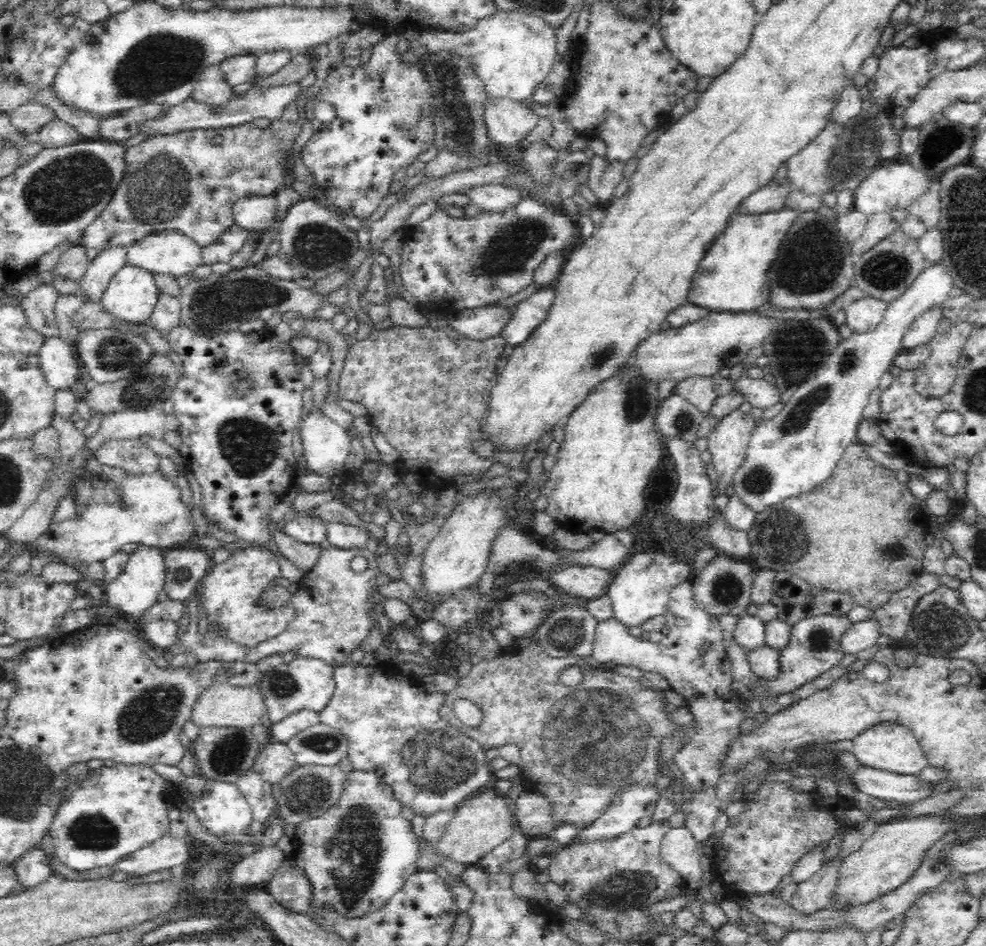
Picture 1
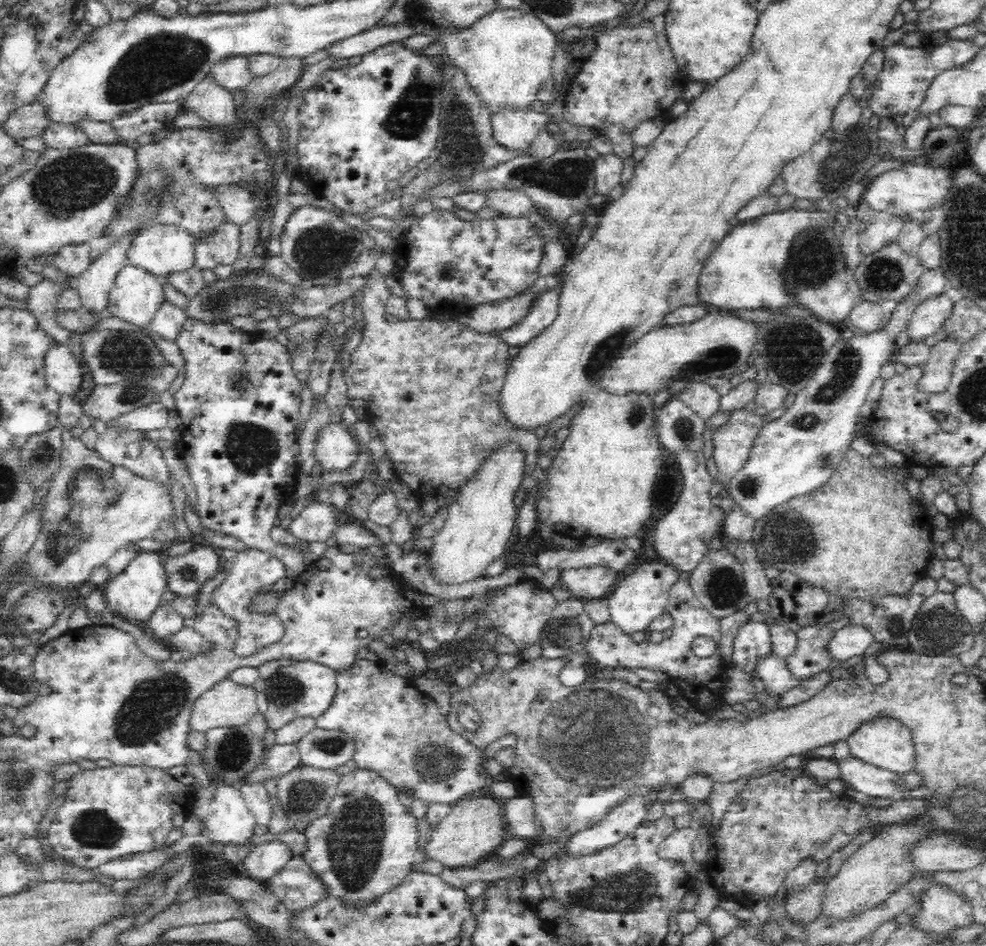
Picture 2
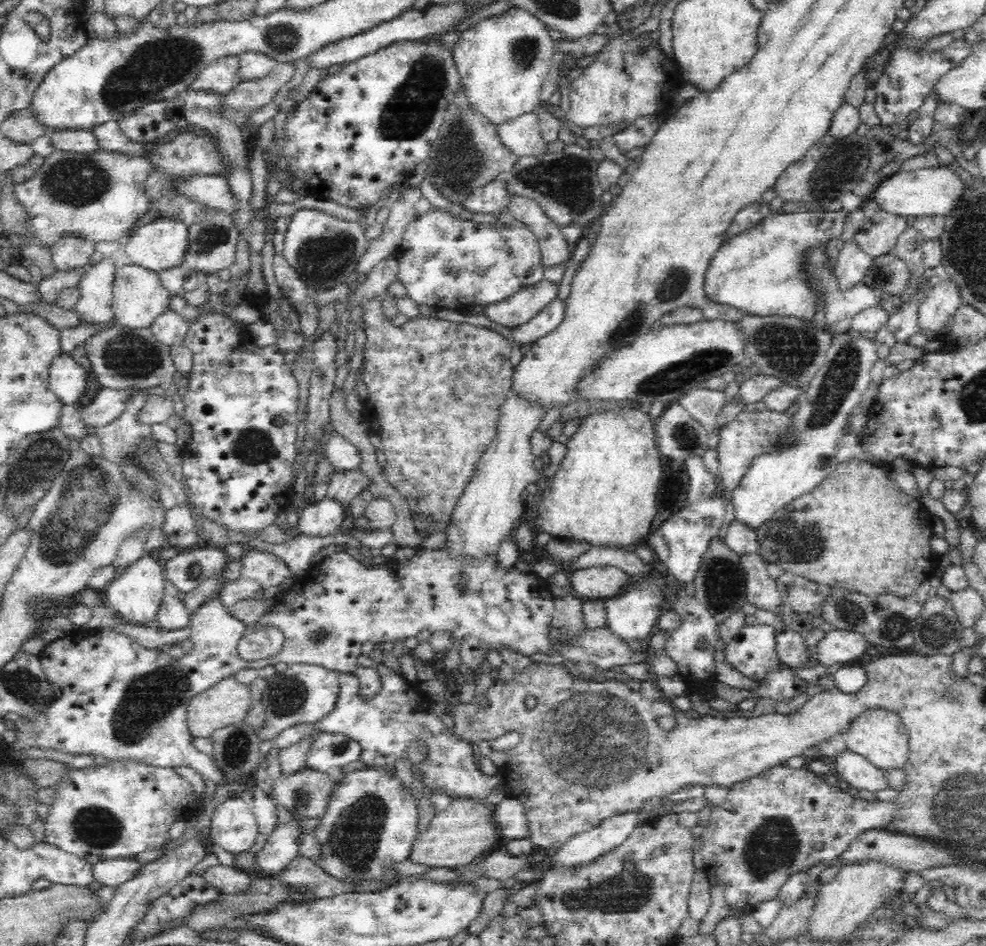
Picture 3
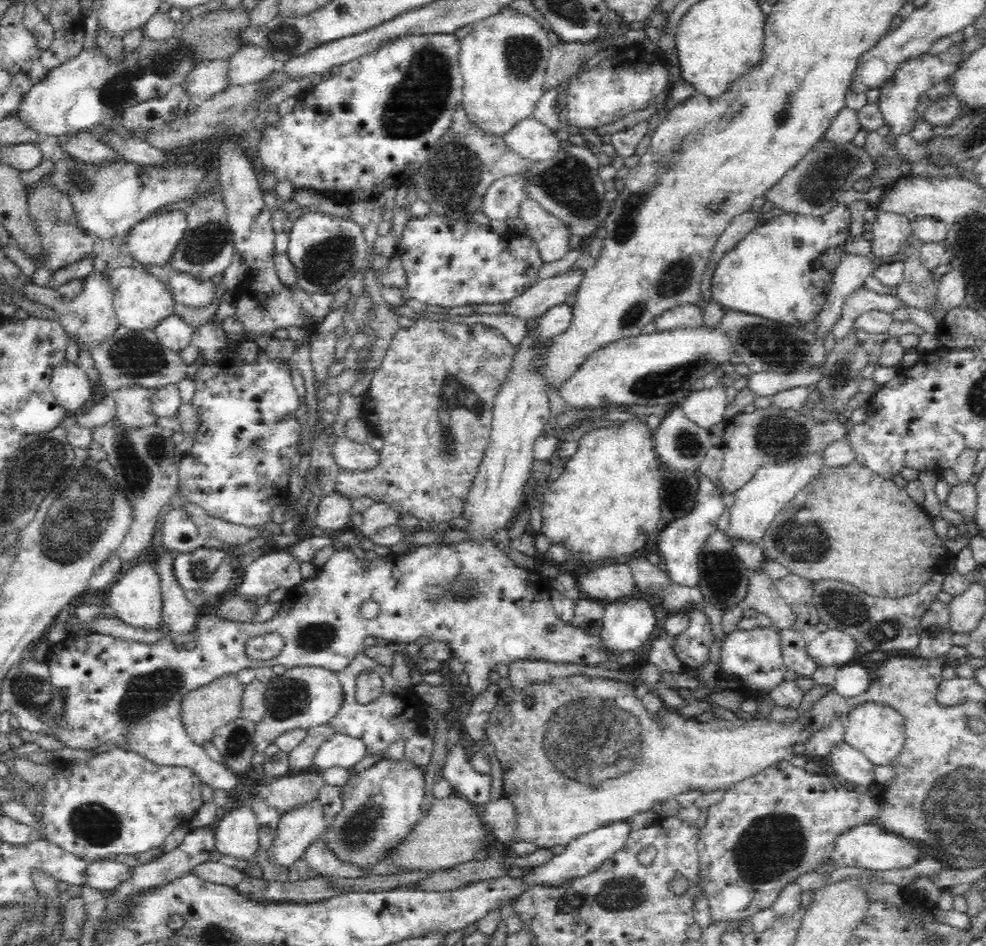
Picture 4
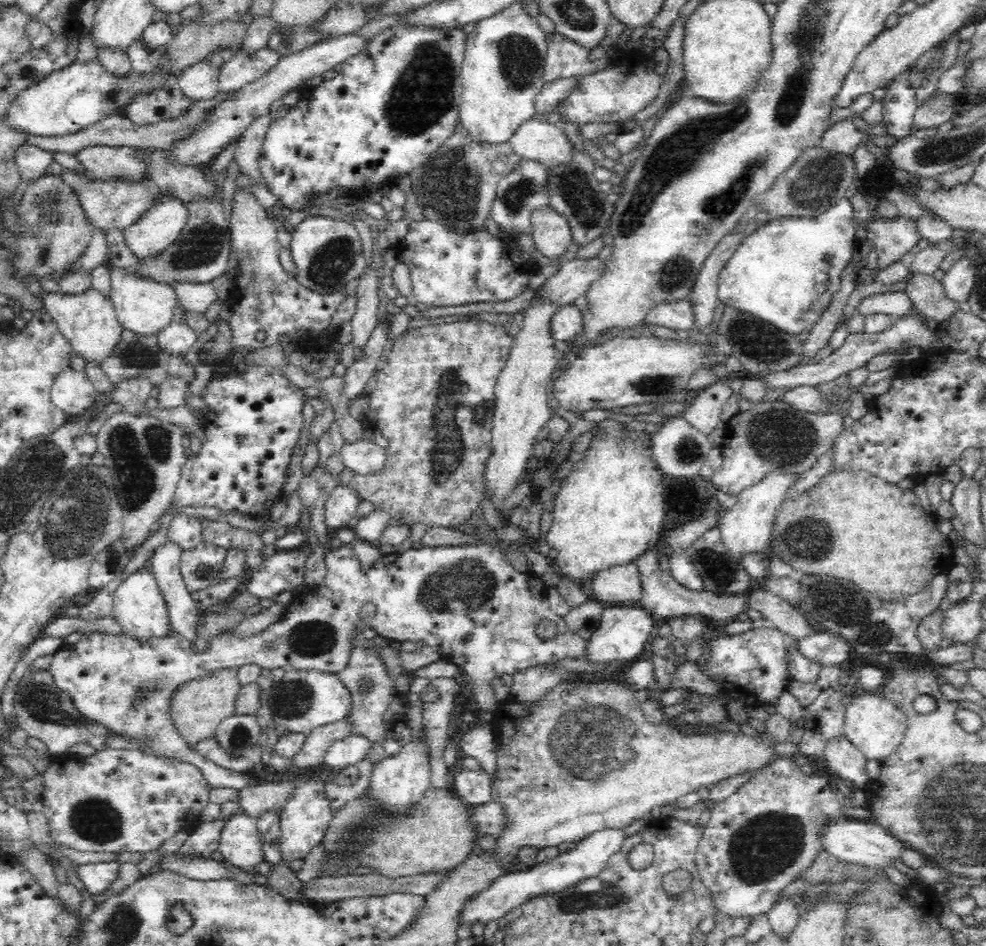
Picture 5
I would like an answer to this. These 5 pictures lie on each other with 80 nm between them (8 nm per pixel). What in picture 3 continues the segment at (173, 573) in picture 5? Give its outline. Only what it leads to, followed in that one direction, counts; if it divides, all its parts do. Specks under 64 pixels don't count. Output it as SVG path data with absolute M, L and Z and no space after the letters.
M169 582L165 584L163 597L157 613L150 625L162 632L170 632L187 626L189 615L186 609L182 609L181 600L174 597L178 592Z

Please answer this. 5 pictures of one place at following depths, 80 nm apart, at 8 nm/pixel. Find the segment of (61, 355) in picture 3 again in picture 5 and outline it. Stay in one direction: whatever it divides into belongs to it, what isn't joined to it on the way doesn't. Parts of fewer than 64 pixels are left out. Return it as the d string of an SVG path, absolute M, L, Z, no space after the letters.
M72 366L60 370L53 379L51 397L53 403L68 414L75 417L93 404L98 392L83 370Z

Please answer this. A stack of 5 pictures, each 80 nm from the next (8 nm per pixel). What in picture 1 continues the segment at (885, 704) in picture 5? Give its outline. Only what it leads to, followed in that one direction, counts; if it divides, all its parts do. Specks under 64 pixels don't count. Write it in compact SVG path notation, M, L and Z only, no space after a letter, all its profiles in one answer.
M878 725L868 729L860 736L852 739L852 750L863 767L884 770L894 774L920 774L924 768L932 765L929 754L922 748L921 742L902 725Z

